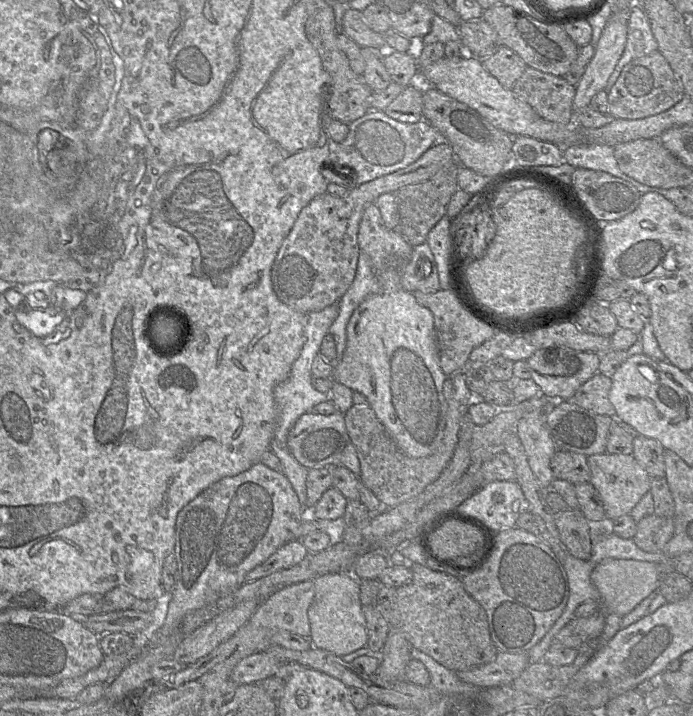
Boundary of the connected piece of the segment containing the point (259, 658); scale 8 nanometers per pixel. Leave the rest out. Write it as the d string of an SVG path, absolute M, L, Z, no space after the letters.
M258 652L243 658L234 667L230 681L242 684L261 683L274 676L279 661L267 652Z

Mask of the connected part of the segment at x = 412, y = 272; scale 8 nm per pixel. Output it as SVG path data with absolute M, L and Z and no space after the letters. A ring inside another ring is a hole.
M426 241L413 247L411 260L402 271L401 286L411 293L420 291L429 294L440 290L437 266Z

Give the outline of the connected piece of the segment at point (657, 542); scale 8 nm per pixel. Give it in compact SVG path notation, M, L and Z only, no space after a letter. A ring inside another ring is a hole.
M651 514L637 523L637 532L633 540L641 550L655 553L662 551L672 538L673 532L673 518Z

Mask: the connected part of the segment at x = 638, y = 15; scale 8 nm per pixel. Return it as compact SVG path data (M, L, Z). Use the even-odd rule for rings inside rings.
M634 4L629 11L627 41L621 58L611 74L606 88L610 91L622 69L632 60L658 51L647 15L640 5Z

